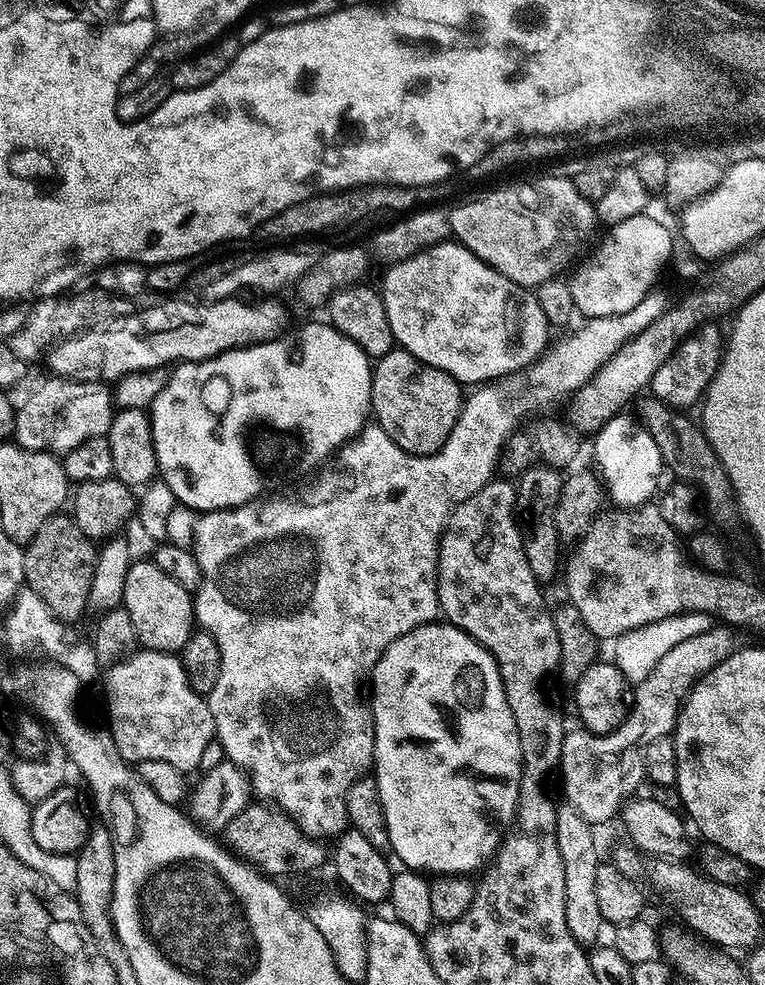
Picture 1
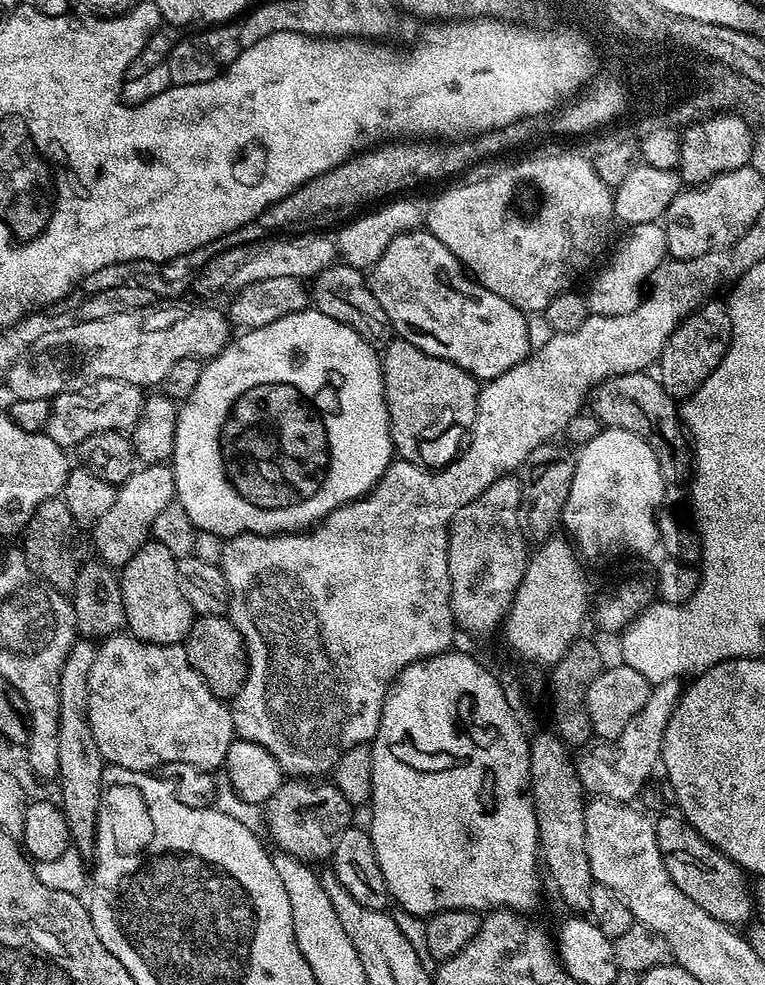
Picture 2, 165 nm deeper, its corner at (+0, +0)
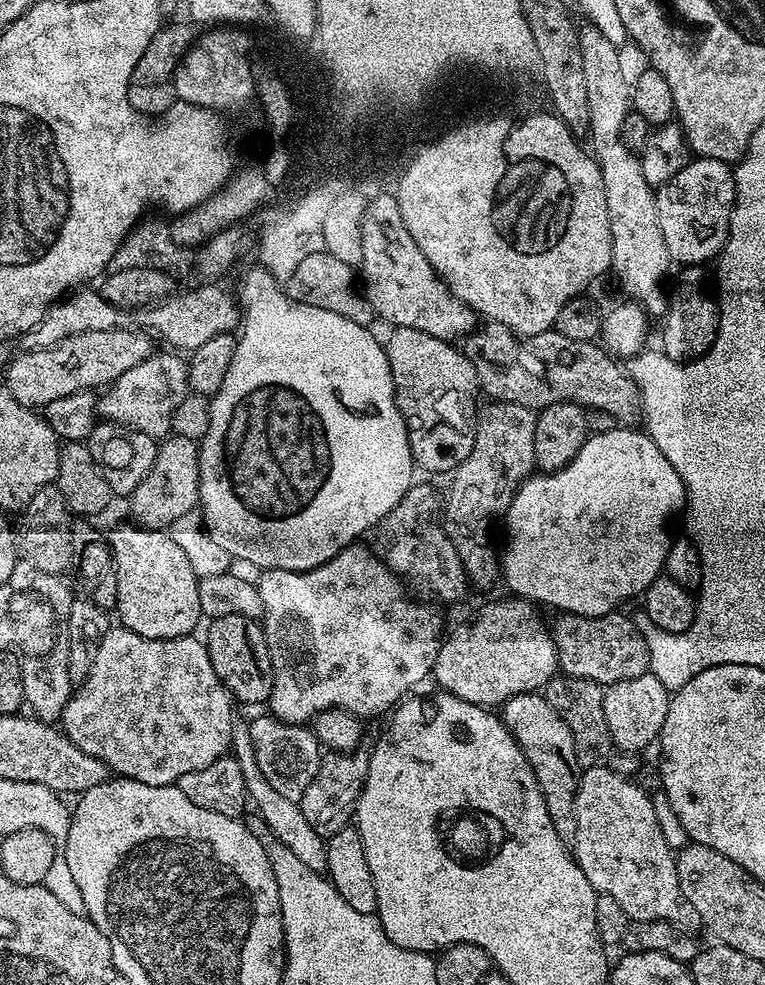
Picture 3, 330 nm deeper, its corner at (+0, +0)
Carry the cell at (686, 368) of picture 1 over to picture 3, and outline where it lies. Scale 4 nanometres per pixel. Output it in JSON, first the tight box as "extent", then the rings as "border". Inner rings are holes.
{"extent":[662,266,720,362],"border":[[[684,266],[676,276],[676,285],[666,300],[668,317],[664,320],[664,345],[662,351],[670,360],[687,362],[699,360],[715,344],[718,326],[720,325],[720,309],[714,292],[708,289],[710,276],[700,266]]]}

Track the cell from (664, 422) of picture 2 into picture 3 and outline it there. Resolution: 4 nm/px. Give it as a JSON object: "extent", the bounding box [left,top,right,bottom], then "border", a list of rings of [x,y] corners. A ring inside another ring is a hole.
{"extent":[462,322,642,426],"border":[[[488,322],[483,326],[463,337],[462,351],[466,358],[470,358],[478,374],[481,389],[485,393],[489,392],[493,401],[526,406],[533,410],[554,406],[558,402],[570,402],[588,410],[604,410],[612,414],[620,426],[636,426],[641,423],[642,393],[636,385],[636,377],[631,376],[627,367],[619,359],[609,355],[599,343],[590,340],[574,342],[574,338],[566,338],[555,330],[533,336],[518,336],[501,324]]]}

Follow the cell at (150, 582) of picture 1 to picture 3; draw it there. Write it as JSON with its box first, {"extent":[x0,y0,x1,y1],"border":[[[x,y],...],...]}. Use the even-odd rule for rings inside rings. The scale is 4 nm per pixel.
{"extent":[106,523,202,640],"border":[[[127,523],[114,529],[112,537],[107,537],[106,540],[118,590],[114,612],[115,615],[120,615],[119,623],[134,634],[142,634],[142,638],[173,640],[179,636],[193,635],[200,620],[202,621],[202,613],[198,598],[199,579],[194,574],[194,568],[190,566],[186,553],[178,547],[178,542],[174,542],[174,538],[167,531],[141,528],[135,523]]]}

